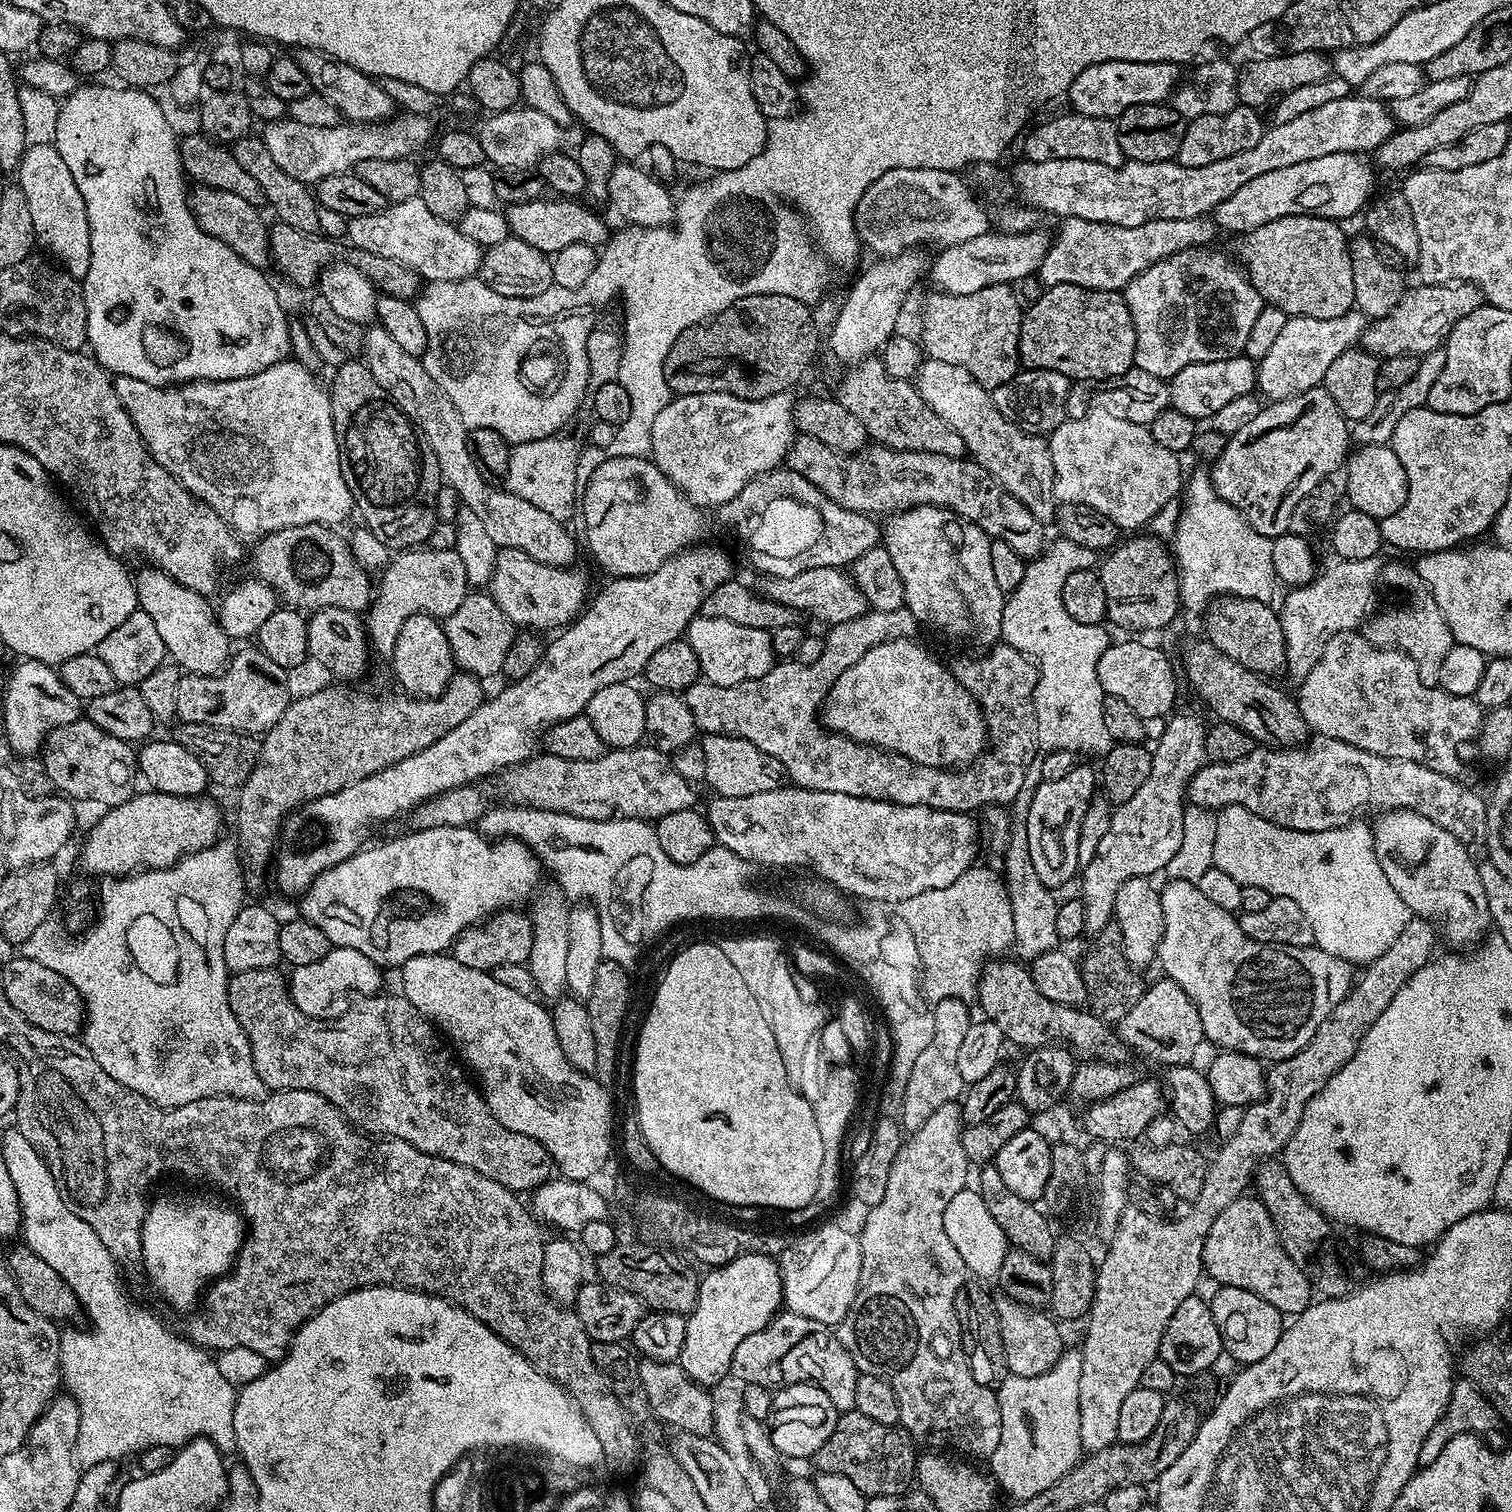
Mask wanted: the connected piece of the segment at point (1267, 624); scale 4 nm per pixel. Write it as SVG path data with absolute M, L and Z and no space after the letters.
M1219 596L1205 609L1206 638L1220 652L1261 676L1285 669L1285 634L1279 613L1267 601Z

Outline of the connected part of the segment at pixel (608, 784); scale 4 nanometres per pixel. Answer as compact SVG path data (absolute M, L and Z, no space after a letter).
M656 746L644 747L613 748L586 762L533 754L529 760L503 769L495 777L496 788L509 804L558 810L591 820L655 822L666 814L693 807L697 803L693 781L678 774L667 751Z

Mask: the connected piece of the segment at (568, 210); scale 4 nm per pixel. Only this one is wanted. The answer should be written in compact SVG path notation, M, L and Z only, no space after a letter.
M576 198L548 199L507 205L508 231L515 239L526 242L526 246L534 246L534 250L542 250L549 254L554 254L566 246L574 246L574 242L600 246L609 239L610 231L608 232L607 226L604 225L603 218L598 213L591 212L596 210L587 203Z

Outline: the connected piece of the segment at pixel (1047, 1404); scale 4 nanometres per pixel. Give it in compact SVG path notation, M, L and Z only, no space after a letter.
M1066 1350L1046 1370L1046 1374L1034 1374L1034 1378L1009 1375L995 1389L998 1410L1002 1414L1002 1438L998 1438L998 1450L990 1457L990 1475L999 1491L1016 1502L1034 1498L1058 1482L1082 1459L1082 1434L1078 1432L1078 1382L1082 1382L1082 1355L1079 1351Z

